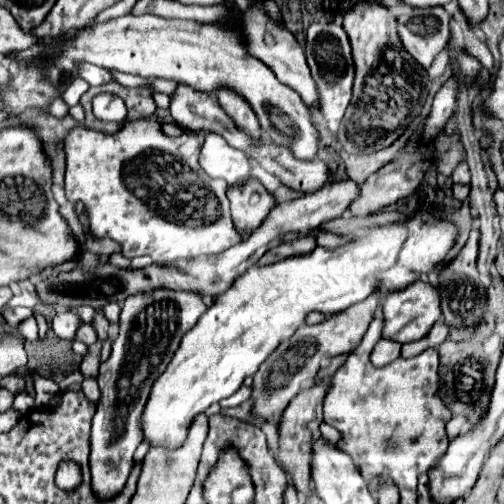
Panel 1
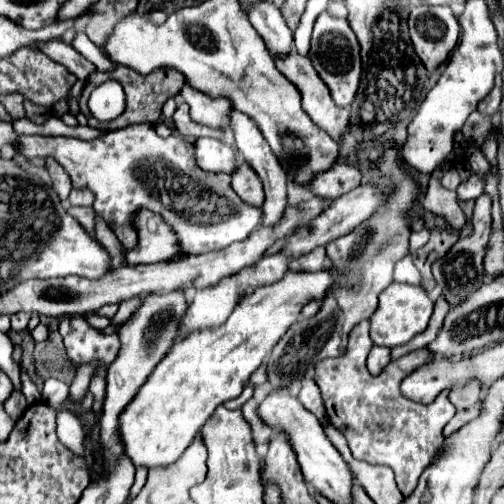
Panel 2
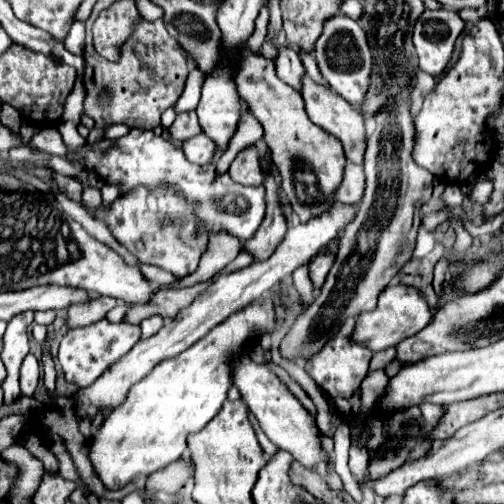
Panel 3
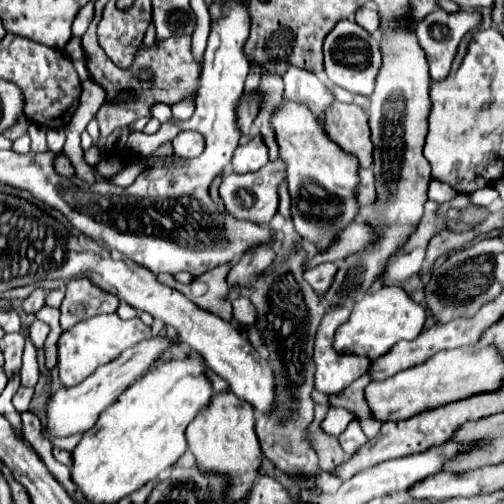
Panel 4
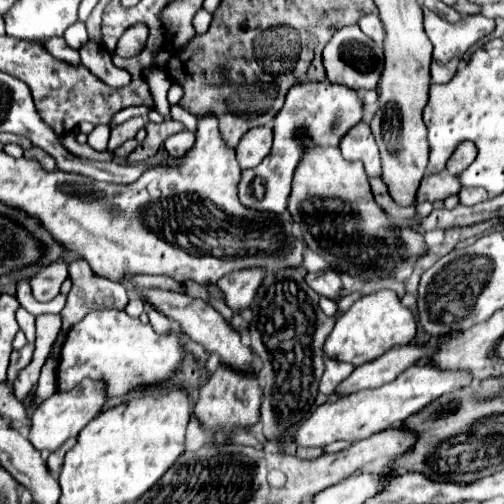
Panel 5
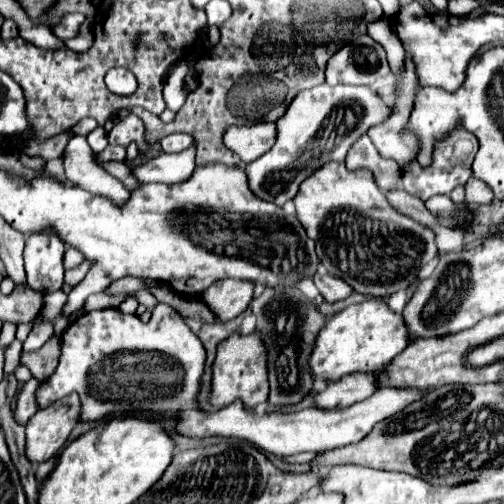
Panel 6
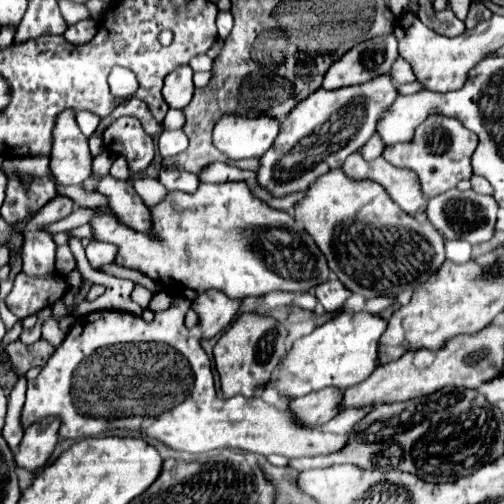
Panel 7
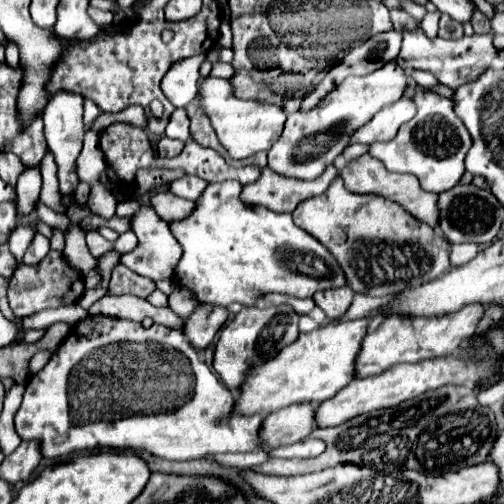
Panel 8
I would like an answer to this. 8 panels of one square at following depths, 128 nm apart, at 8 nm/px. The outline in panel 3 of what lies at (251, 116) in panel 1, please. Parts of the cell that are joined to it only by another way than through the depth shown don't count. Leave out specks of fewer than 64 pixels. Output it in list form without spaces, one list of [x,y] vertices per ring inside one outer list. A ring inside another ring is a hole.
[[[266,176],[264,184],[266,184],[266,200],[268,200],[266,218],[256,230],[256,234],[244,244],[244,252],[248,252],[254,258],[254,262],[262,262],[268,256],[272,256],[276,246],[284,240],[284,232],[286,232],[286,220],[282,216],[276,196],[276,180],[272,176]]]

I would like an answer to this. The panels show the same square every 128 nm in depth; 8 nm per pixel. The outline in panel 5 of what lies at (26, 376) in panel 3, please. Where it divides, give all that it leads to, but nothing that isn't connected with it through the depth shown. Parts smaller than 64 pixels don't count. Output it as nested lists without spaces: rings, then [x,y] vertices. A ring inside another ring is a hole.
[[[20,307],[16,311],[16,319],[20,330],[25,334],[28,342],[34,342],[36,338],[35,317],[27,310]]]

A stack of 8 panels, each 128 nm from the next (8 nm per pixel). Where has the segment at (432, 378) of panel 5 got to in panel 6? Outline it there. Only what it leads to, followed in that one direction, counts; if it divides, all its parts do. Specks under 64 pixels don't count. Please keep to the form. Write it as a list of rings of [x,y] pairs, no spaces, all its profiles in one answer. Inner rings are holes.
[[[158,304],[148,322],[142,322],[136,314],[122,314],[118,308],[86,312],[66,328],[60,340],[60,362],[54,374],[36,390],[36,404],[40,410],[76,392],[80,396],[78,422],[82,424],[134,412],[170,414],[174,418],[174,432],[180,436],[192,440],[212,436],[246,440],[262,452],[276,456],[298,452],[320,454],[360,442],[376,422],[400,412],[426,394],[420,390],[380,388],[370,398],[356,402],[346,410],[332,412],[306,408],[300,412],[272,410],[258,414],[246,408],[242,400],[234,400],[216,412],[204,412],[198,404],[198,392],[204,376],[206,350],[198,336],[188,328],[182,314],[168,304]]]

